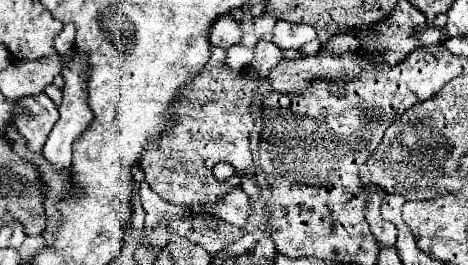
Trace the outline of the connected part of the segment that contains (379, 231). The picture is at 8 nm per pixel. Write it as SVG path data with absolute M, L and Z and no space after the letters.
M367 188L367 192L369 192L369 208L367 208L367 214L365 216L369 220L369 226L371 226L373 236L379 242L379 248L395 246L397 228L391 222L385 222L381 218L381 214L379 214L379 208L381 208L381 192L377 188Z

